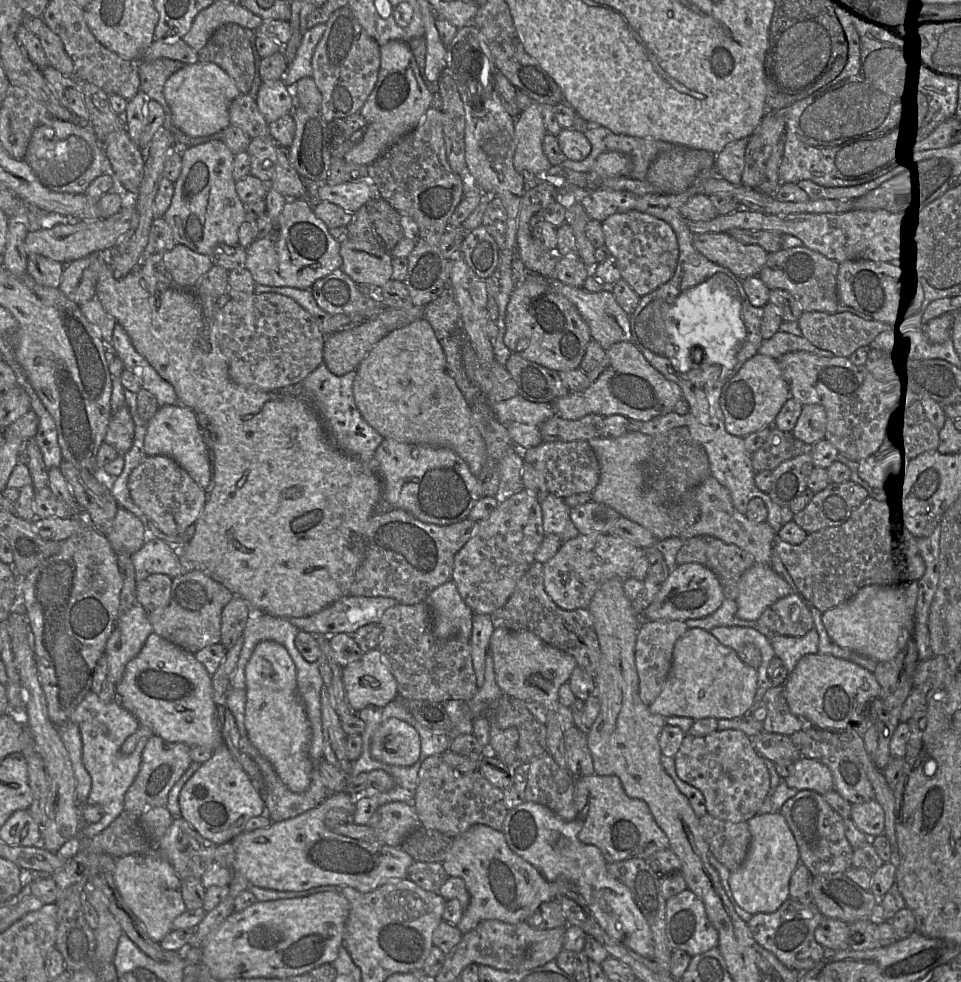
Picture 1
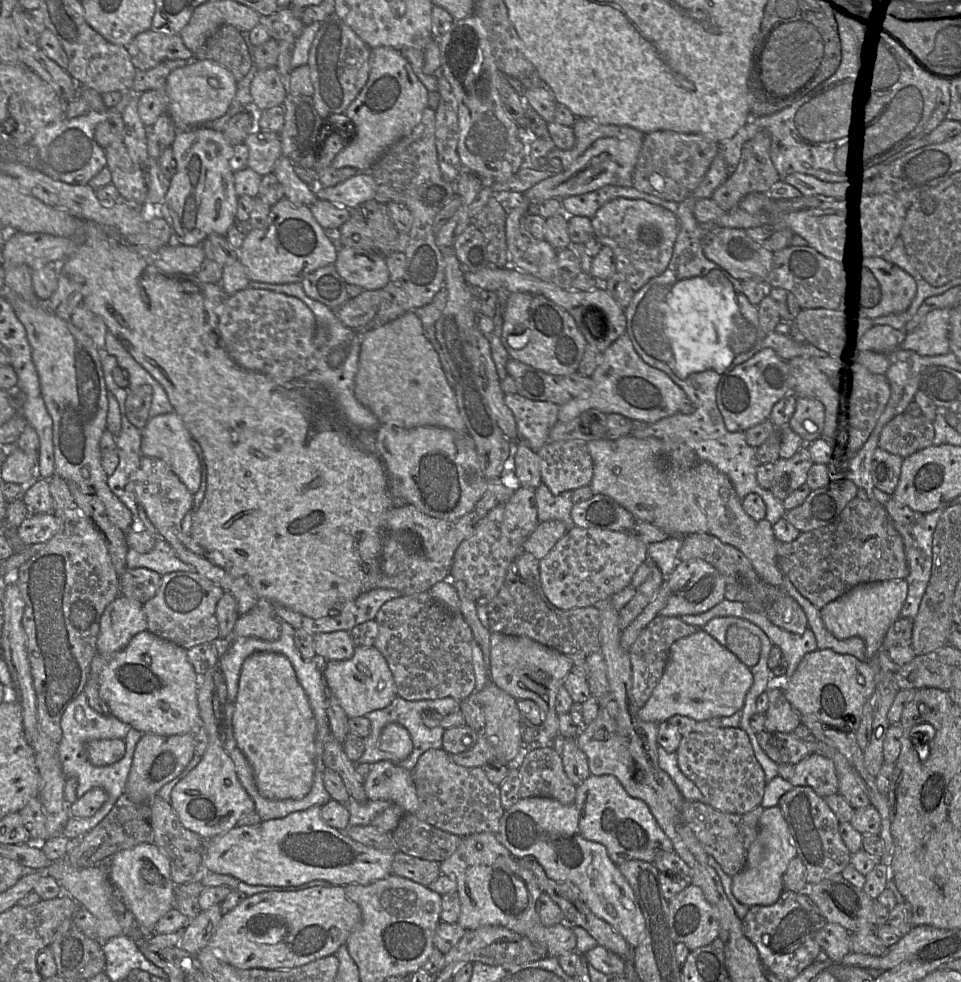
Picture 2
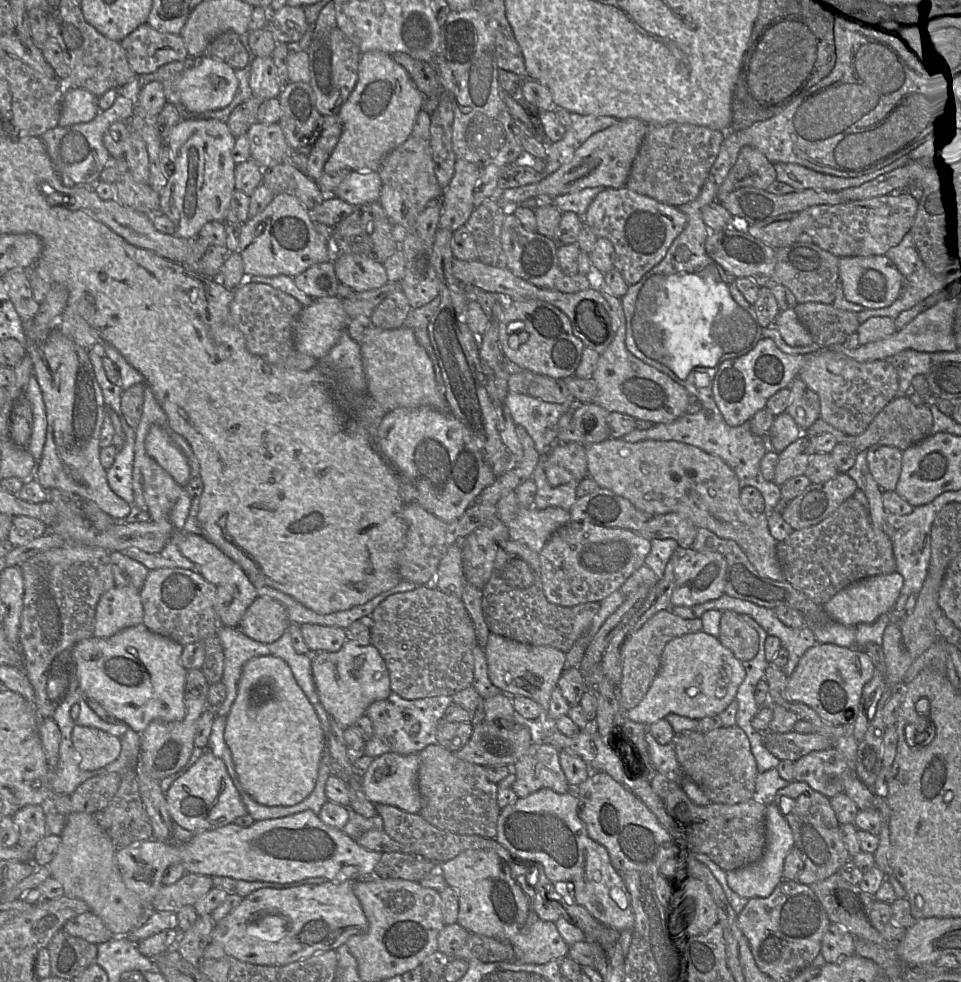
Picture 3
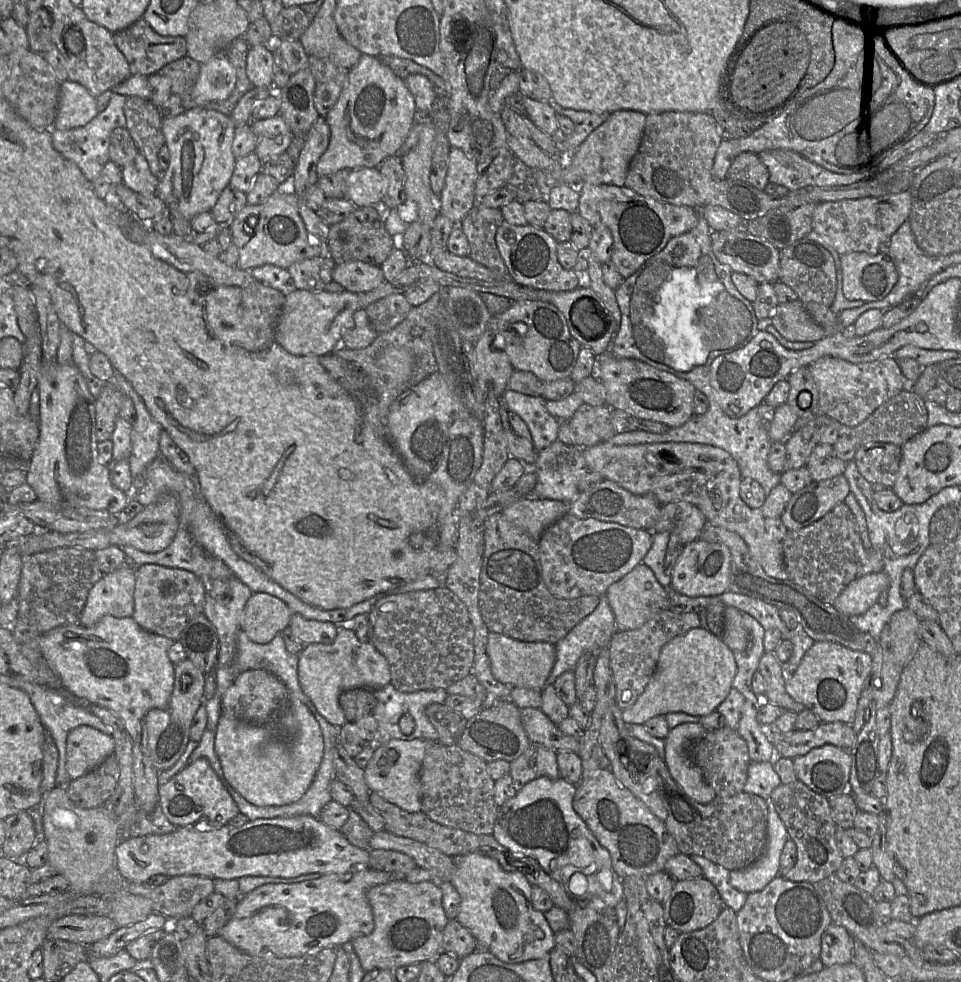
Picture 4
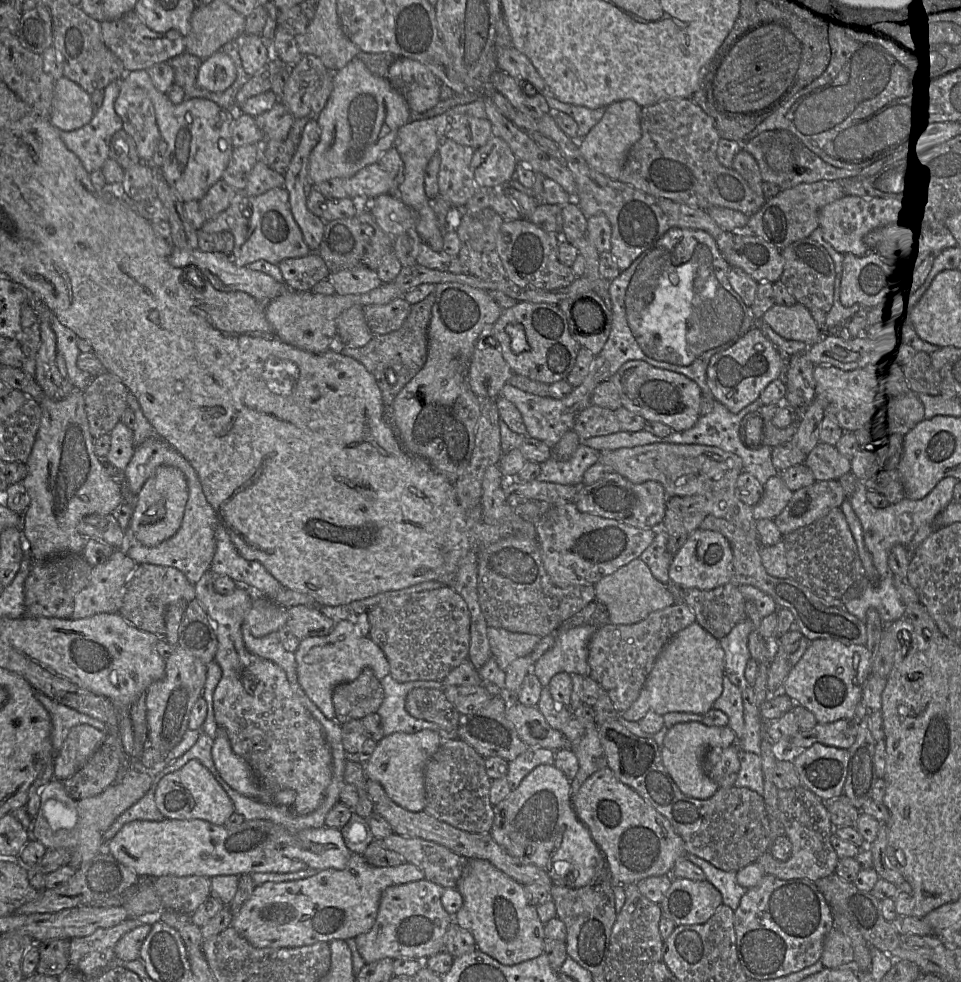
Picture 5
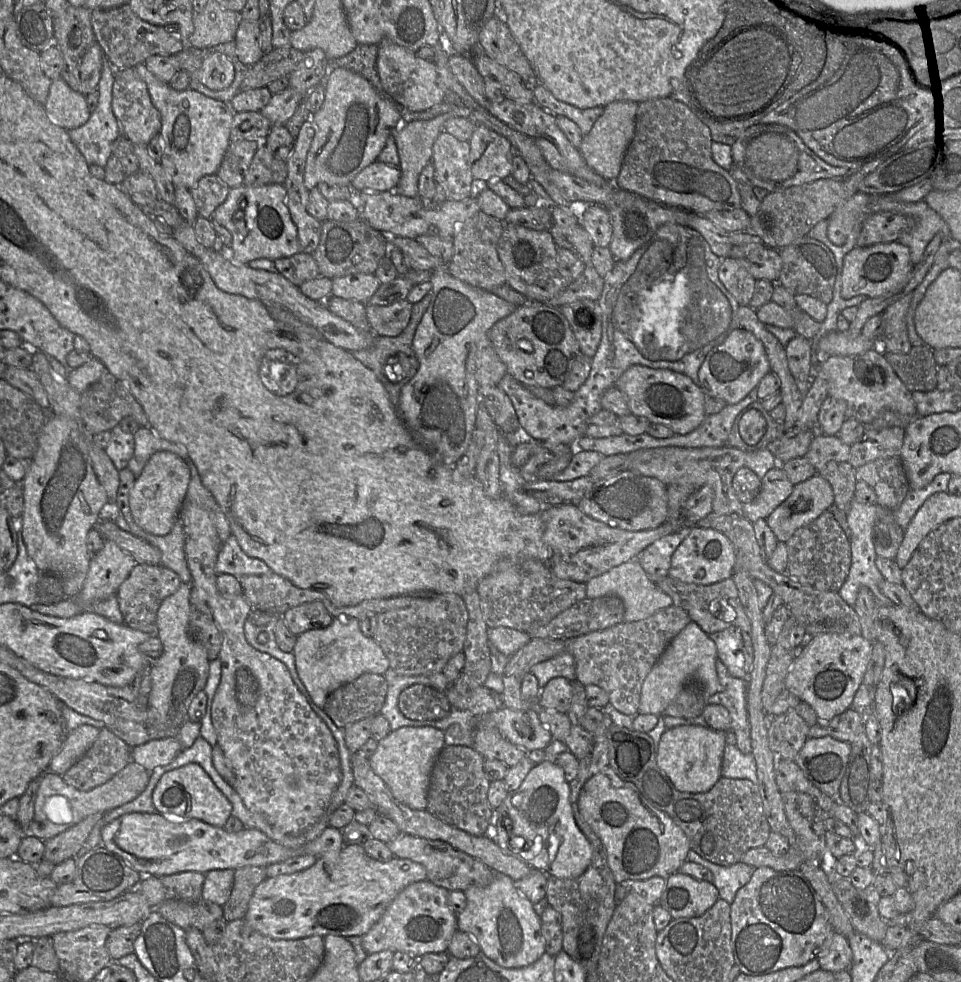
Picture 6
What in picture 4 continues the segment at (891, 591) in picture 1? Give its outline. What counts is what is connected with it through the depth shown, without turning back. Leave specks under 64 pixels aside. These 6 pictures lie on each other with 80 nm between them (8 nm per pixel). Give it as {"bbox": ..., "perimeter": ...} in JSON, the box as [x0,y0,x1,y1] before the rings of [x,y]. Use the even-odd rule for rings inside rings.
{"bbox":[833,572,889,616],"perimeter":[[[885,572],[869,573],[849,583],[833,602],[833,606],[847,616],[865,613],[871,606],[877,603],[880,594],[887,590],[889,578]]]}

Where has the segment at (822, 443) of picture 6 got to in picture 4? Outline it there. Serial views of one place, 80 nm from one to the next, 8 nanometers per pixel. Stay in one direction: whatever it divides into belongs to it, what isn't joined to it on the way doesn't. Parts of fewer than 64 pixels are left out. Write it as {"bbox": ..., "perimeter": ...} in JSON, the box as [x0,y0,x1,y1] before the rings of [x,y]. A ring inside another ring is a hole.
{"bbox":[806,443,847,481],"perimeter":[[[818,443],[813,449],[806,467],[813,481],[820,481],[844,474],[847,463],[838,458],[833,445]]]}

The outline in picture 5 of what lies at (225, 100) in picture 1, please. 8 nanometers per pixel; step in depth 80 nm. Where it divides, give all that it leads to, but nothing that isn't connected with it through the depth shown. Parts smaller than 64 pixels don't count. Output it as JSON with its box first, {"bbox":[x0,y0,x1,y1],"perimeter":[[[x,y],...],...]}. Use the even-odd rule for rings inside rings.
{"bbox":[197,51,237,92],"perimeter":[[[219,51],[203,60],[197,83],[211,92],[222,92],[235,82],[236,76],[237,72],[232,59]]]}

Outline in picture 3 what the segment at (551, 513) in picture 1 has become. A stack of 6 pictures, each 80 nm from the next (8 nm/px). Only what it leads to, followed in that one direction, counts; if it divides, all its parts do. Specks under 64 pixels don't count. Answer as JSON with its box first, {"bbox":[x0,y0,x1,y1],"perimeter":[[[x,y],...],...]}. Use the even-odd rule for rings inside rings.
{"bbox":[532,455,578,511],"perimeter":[[[540,455],[532,479],[536,485],[536,493],[534,498],[534,507],[537,509],[545,509],[548,507],[560,507],[567,511],[576,501],[576,487],[578,481],[571,481],[564,485],[556,487],[551,486],[545,476],[543,459],[546,455]]]}

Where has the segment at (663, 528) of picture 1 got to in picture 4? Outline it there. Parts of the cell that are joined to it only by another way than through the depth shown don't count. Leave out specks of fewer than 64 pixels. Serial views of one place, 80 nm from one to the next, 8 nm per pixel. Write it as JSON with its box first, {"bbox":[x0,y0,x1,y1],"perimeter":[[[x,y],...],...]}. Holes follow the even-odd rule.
{"bbox":[581,441,788,579],"perimeter":[[[604,441],[581,449],[589,471],[600,473],[632,494],[652,495],[661,505],[685,501],[697,506],[711,524],[741,536],[753,559],[768,576],[788,579],[782,542],[768,535],[761,509],[751,508],[741,499],[740,469],[727,451],[686,442],[612,445]]]}

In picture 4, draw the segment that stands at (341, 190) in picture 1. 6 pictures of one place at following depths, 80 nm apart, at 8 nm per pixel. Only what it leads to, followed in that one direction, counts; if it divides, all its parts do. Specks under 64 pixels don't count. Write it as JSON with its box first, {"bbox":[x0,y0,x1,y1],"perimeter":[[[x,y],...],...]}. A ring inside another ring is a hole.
{"bbox":[344,168,385,208],"perimeter":[[[358,168],[349,172],[344,198],[356,208],[380,202],[384,193],[385,180],[377,168]]]}

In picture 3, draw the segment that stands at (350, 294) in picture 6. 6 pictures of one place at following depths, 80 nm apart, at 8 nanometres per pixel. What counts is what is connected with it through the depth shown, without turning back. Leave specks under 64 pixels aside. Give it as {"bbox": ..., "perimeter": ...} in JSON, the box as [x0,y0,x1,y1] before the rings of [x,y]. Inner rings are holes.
{"bbox":[334,254,388,293],"perimeter":[[[338,254],[334,269],[339,282],[355,293],[377,289],[388,282],[383,264],[365,255]]]}

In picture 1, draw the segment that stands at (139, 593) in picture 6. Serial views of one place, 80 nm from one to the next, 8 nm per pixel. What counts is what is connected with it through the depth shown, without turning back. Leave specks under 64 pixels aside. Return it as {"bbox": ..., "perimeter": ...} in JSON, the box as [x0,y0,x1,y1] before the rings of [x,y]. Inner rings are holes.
{"bbox":[148,570,234,655],"perimeter":[[[190,570],[171,582],[167,605],[148,613],[153,632],[193,655],[201,649],[220,643],[221,613],[234,595],[219,582],[200,570]]]}

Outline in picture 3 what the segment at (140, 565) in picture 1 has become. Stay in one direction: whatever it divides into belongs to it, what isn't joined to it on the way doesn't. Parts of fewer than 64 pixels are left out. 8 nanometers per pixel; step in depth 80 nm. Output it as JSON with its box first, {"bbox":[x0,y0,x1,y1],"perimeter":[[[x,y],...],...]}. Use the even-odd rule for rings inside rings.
{"bbox":[121,534,198,572],"perimeter":[[[173,534],[169,543],[167,543],[159,553],[146,553],[135,548],[125,549],[121,552],[149,570],[160,568],[181,568],[198,572],[197,567],[180,552],[177,544],[174,542]]]}

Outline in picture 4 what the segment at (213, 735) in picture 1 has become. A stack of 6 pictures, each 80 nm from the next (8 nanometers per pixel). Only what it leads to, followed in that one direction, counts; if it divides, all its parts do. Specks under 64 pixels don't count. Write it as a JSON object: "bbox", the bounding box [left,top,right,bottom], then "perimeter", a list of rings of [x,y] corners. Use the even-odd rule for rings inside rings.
{"bbox":[38,615,175,740],"perimeter":[[[107,615],[91,627],[80,623],[56,627],[39,637],[38,649],[66,690],[91,704],[104,707],[120,718],[134,740],[148,711],[154,708],[164,709],[169,704],[175,673],[168,650],[174,642],[143,630],[131,617],[116,618]]]}

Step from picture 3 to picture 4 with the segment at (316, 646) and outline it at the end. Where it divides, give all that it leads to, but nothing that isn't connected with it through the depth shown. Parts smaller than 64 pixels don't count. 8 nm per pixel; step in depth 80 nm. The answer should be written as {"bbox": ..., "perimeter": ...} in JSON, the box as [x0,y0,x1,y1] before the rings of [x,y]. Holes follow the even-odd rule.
{"bbox":[288,613,340,645],"perimeter":[[[297,613],[292,614],[288,625],[294,636],[304,645],[333,643],[340,626],[332,622],[309,620]]]}

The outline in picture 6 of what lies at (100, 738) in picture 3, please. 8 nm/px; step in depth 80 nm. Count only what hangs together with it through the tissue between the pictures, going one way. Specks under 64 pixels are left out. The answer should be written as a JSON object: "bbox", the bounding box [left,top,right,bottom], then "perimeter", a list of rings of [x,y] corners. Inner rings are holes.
{"bbox":[49,725,99,776],"perimeter":[[[81,725],[68,733],[61,749],[53,757],[49,770],[62,776],[91,747],[99,731],[94,726]]]}

